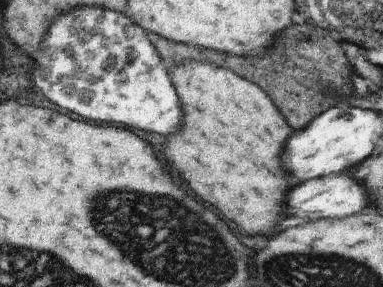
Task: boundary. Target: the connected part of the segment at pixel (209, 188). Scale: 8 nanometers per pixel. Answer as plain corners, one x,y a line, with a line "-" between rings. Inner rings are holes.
190,60
180,62
168,69
170,82
174,84
180,106
184,108
186,130
182,128
178,134
166,138
166,160
172,160
172,168
180,172
190,190
204,200
206,204
220,210
224,218
242,228
244,234
250,236
272,236
278,220
282,218
282,206
286,202
286,192
290,188
290,174
280,168
280,154
286,138
290,136
290,128
274,108
270,98
254,84
242,80
234,72
222,66
216,66
206,60

